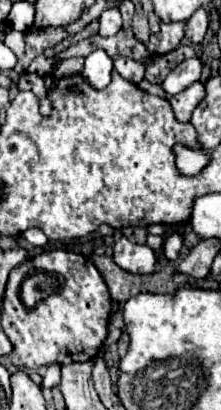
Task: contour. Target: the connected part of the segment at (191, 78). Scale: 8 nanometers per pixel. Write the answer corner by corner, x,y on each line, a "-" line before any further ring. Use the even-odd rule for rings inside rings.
198,56
180,62
170,74
168,78
162,82
162,88
170,94
178,94
182,90
186,90
190,84
194,84
196,80
200,80
202,74
202,60

